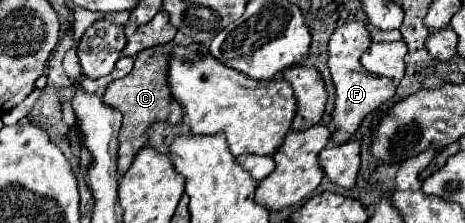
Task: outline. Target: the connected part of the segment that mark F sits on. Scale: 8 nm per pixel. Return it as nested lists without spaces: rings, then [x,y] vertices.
[[[346,23],[342,27],[338,27],[328,43],[328,67],[332,73],[332,81],[336,87],[336,99],[334,99],[334,111],[330,117],[330,123],[334,125],[334,133],[332,133],[332,141],[342,145],[344,141],[348,141],[354,131],[358,129],[358,125],[362,123],[362,119],[366,115],[370,115],[372,111],[376,111],[382,103],[386,103],[388,99],[392,99],[396,87],[392,83],[392,79],[388,77],[380,77],[380,75],[370,75],[362,65],[360,65],[360,55],[370,47],[370,33],[366,29],[364,23]]]

